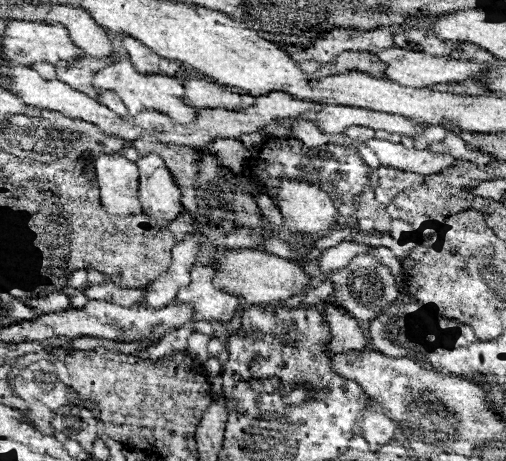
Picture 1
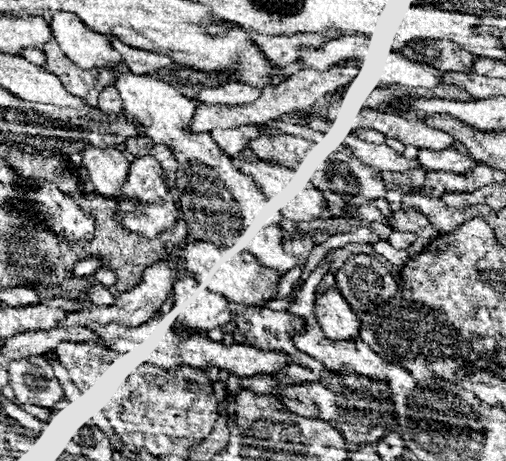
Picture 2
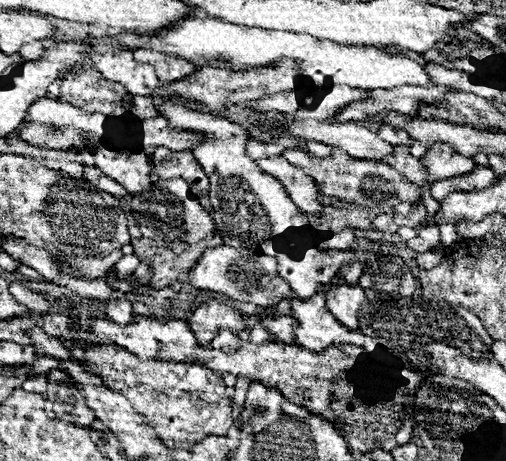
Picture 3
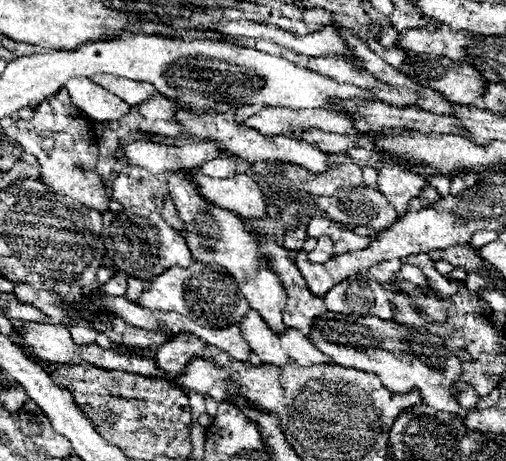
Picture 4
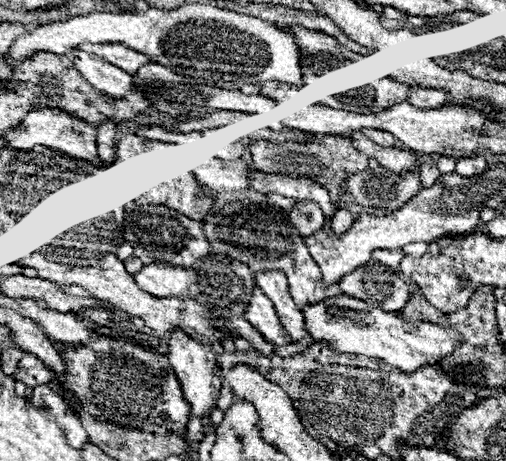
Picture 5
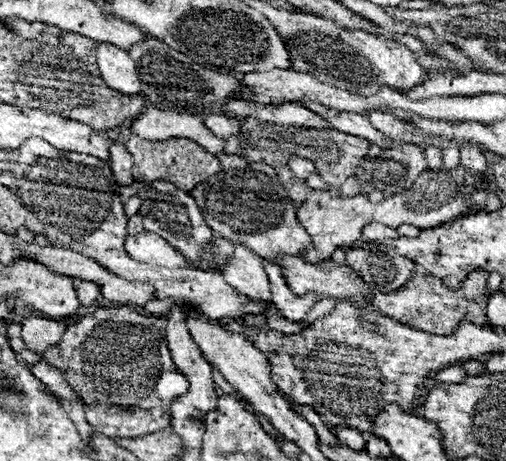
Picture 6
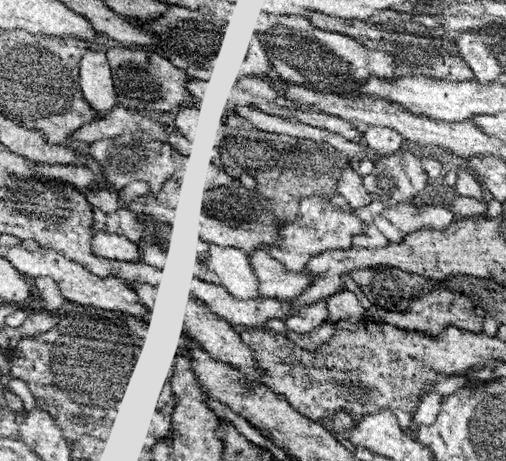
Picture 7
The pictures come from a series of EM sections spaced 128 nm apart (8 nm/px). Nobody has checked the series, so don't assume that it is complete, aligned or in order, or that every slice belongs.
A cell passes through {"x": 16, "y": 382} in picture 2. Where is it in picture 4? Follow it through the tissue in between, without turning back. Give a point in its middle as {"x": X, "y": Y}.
{"x": 35, "y": 424}

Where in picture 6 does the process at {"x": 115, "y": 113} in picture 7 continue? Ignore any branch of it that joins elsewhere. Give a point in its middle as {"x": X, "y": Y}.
{"x": 151, "y": 124}

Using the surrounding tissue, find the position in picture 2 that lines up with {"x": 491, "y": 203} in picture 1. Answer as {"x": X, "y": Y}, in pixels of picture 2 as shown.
{"x": 497, "y": 208}

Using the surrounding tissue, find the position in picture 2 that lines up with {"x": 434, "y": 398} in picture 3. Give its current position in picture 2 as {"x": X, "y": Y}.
{"x": 420, "y": 399}

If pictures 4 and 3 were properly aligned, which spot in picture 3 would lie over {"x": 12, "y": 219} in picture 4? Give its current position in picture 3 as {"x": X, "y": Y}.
{"x": 44, "y": 198}

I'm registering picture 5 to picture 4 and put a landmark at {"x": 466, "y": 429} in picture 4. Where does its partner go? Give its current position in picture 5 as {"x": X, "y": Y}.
{"x": 482, "y": 419}

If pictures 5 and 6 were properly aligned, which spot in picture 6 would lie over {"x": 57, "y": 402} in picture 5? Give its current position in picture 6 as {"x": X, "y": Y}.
{"x": 56, "y": 377}

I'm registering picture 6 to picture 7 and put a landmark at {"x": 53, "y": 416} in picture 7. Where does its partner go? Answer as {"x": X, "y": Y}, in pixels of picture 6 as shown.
{"x": 82, "y": 414}

